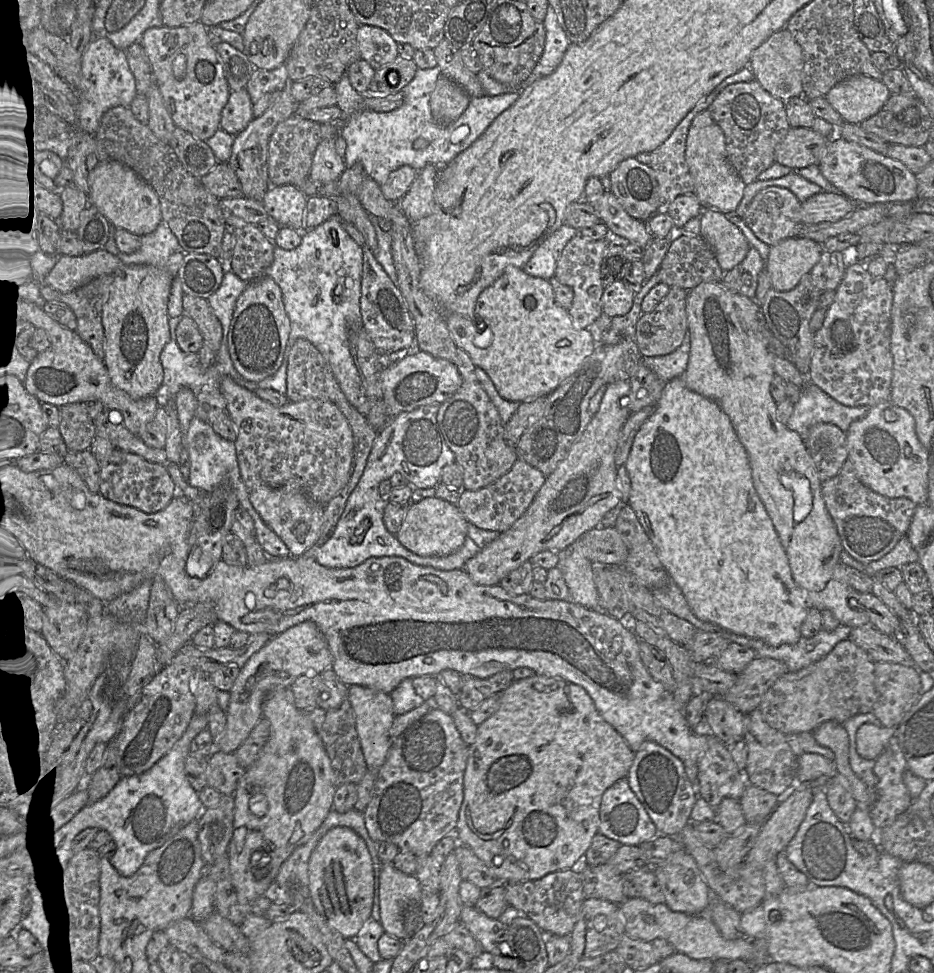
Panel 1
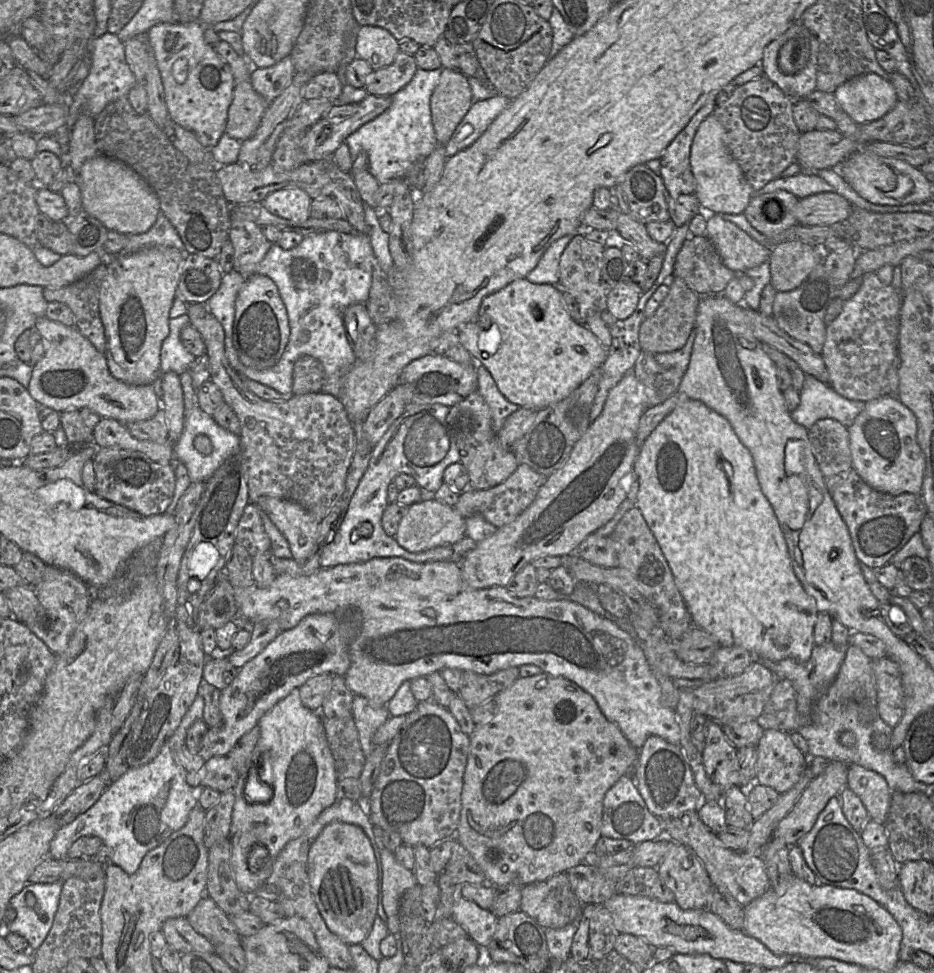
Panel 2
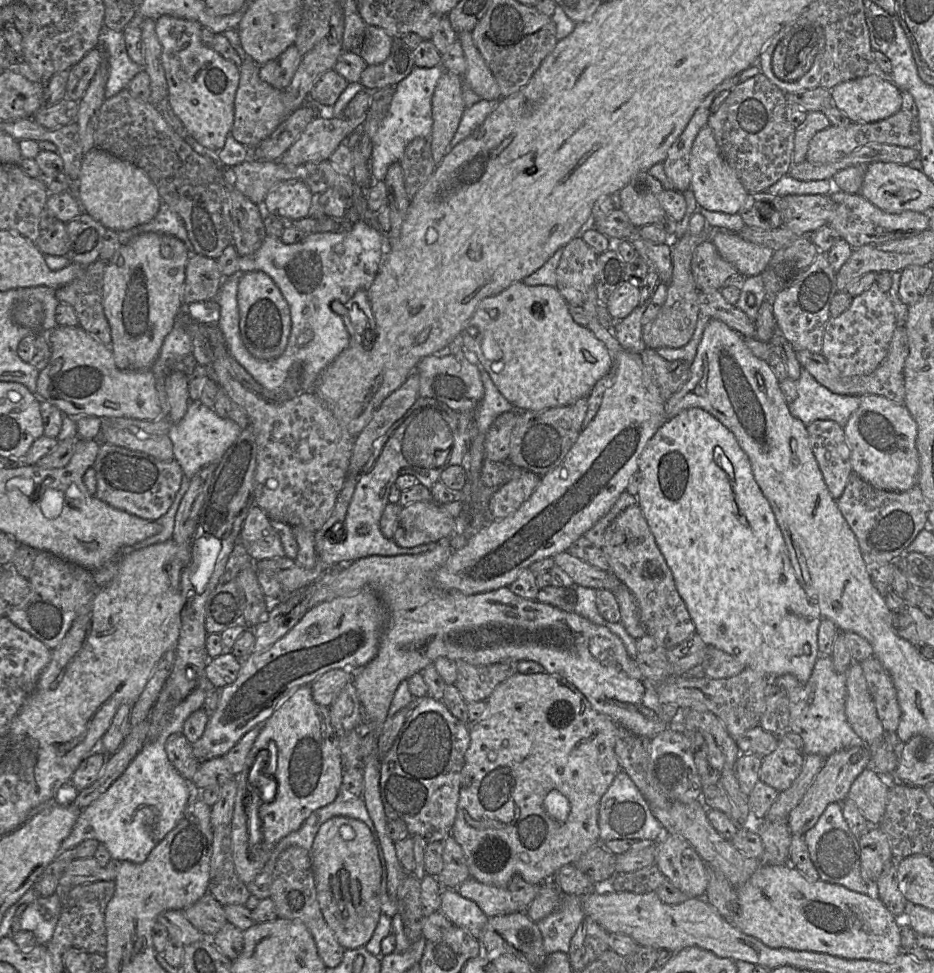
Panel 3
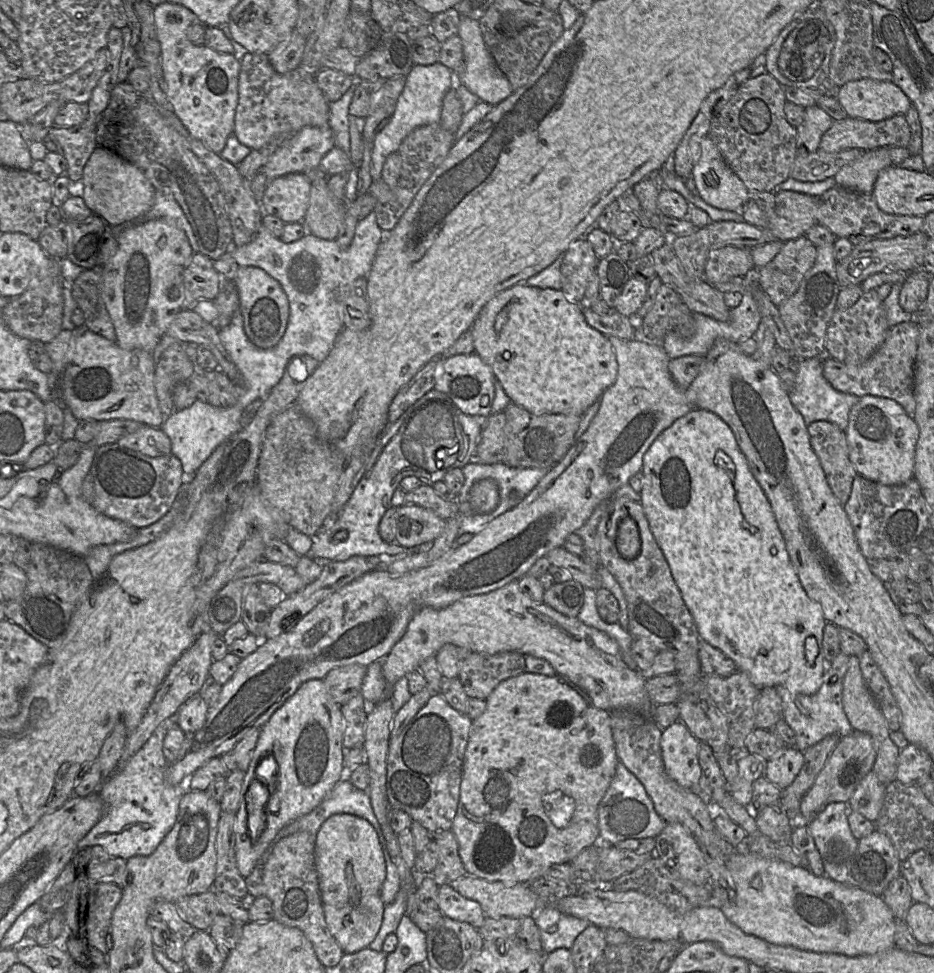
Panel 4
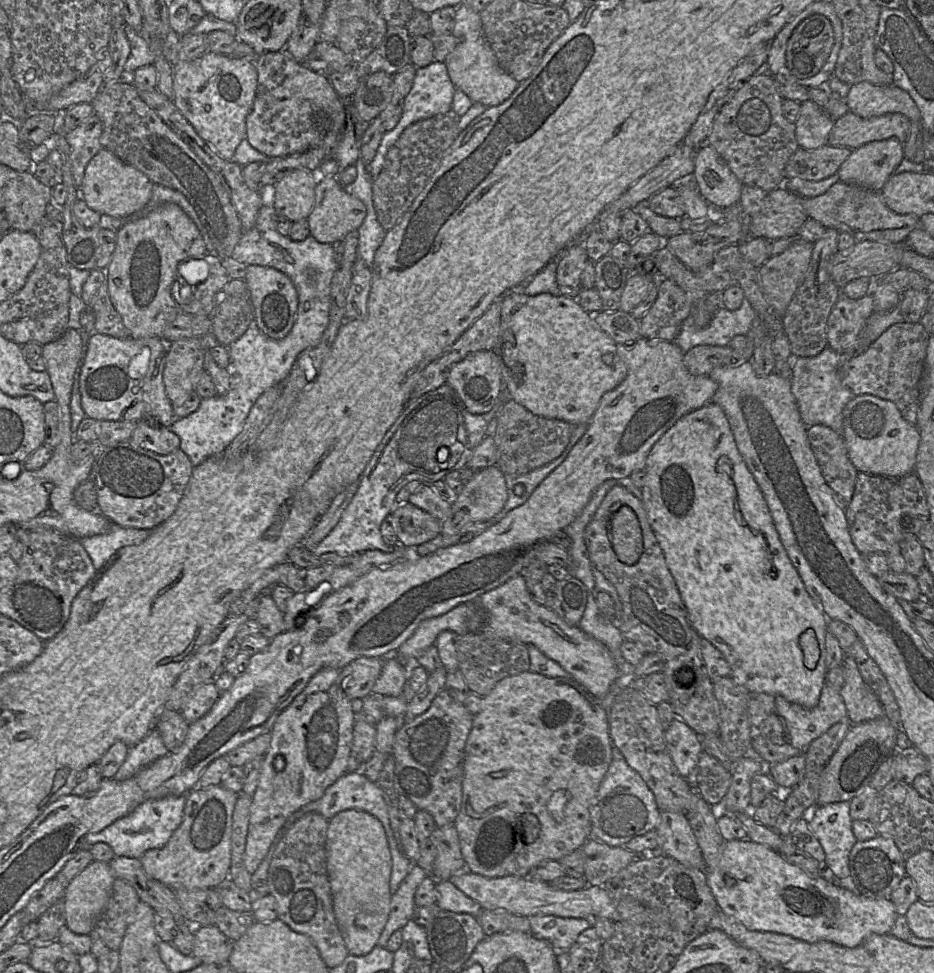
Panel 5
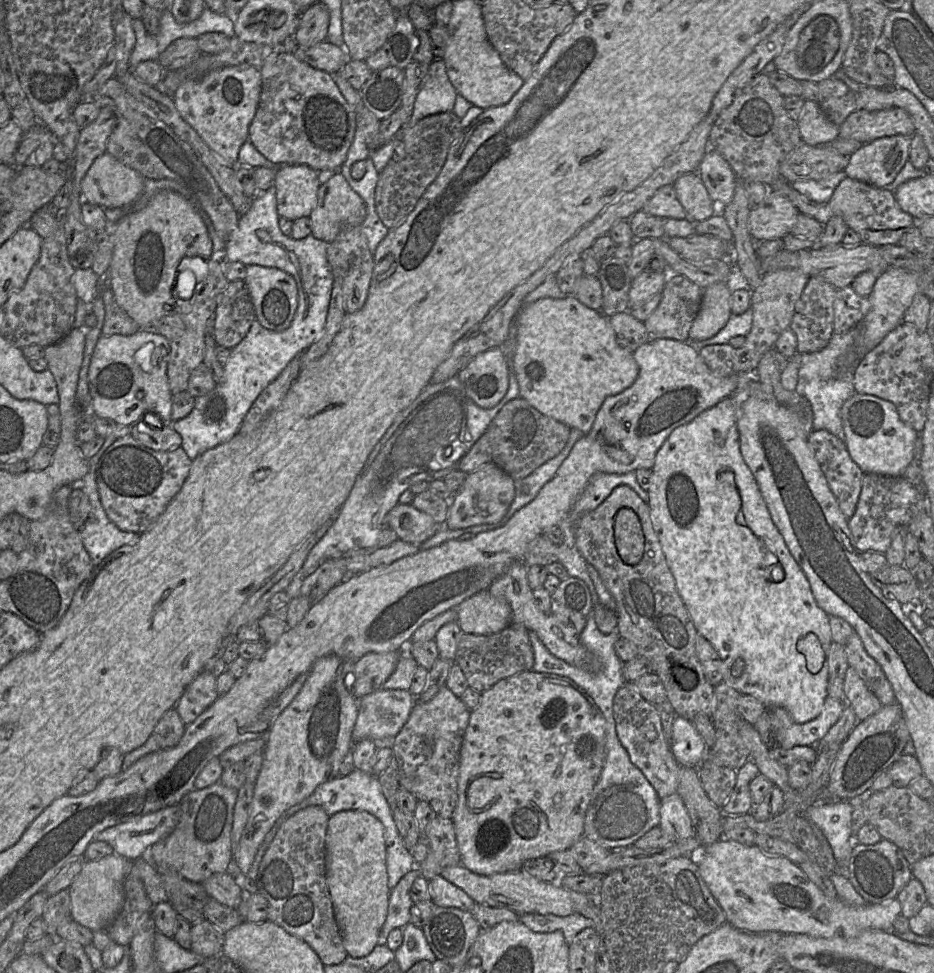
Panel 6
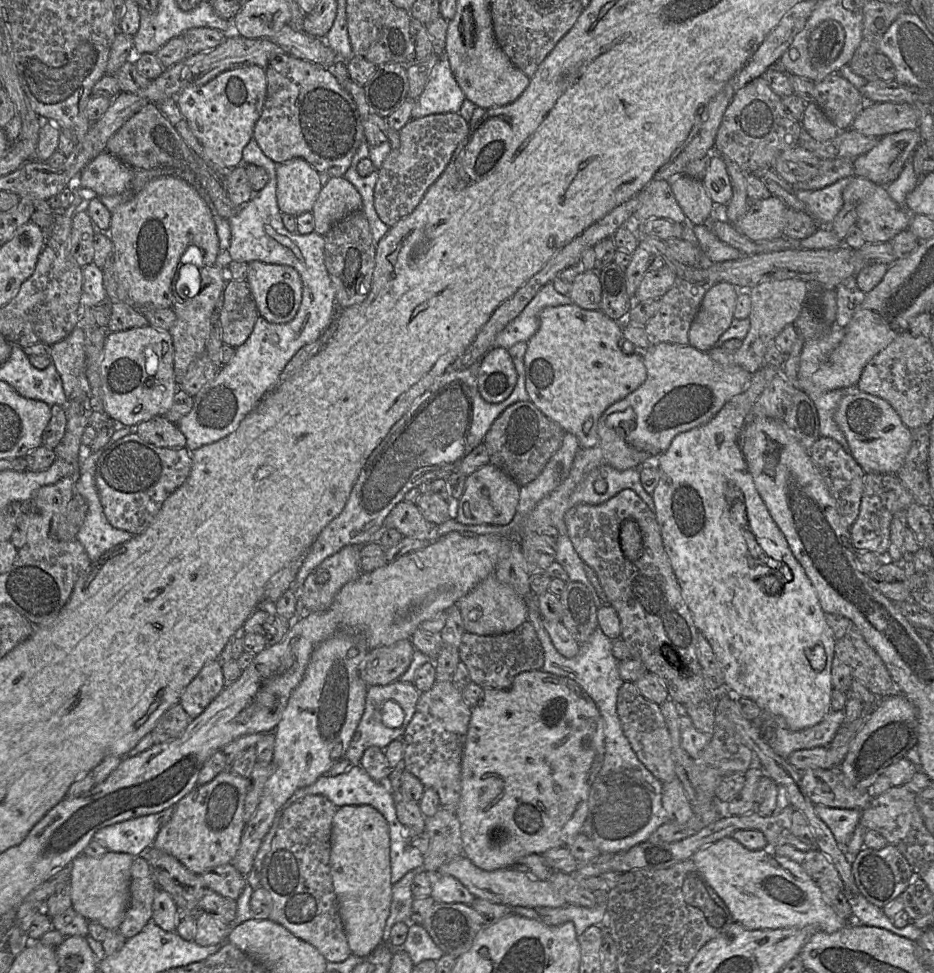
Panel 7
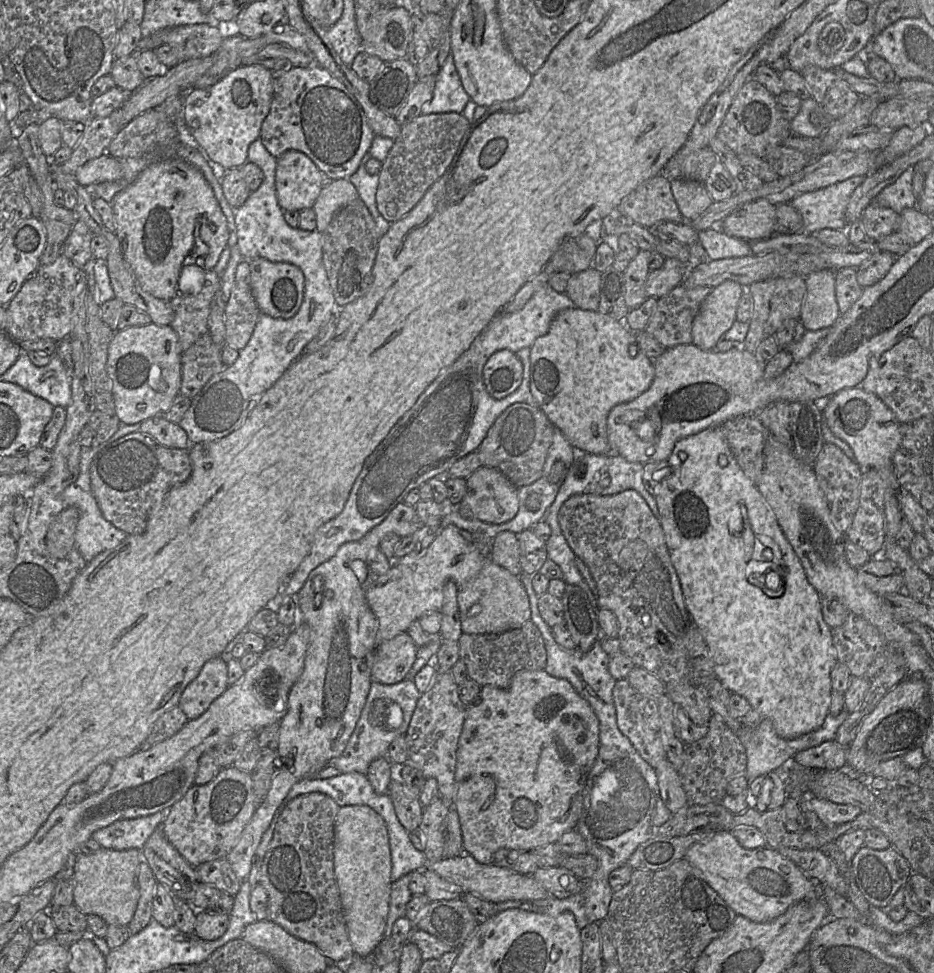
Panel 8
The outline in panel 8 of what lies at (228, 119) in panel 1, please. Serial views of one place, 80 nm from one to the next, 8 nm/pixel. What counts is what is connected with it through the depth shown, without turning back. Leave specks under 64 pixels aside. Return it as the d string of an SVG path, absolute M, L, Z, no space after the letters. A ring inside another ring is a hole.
M316 63L306 68L292 67L290 70L272 71L272 82L273 98L258 138L266 150L275 158L288 150L300 151L332 180L348 179L353 175L376 136L355 96L338 78Z

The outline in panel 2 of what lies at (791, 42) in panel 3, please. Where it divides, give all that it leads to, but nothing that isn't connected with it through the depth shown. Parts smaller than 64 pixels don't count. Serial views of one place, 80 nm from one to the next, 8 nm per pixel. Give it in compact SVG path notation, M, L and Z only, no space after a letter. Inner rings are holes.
M803 28L798 36L790 38L778 51L777 66L786 75L802 70L810 58L811 34Z

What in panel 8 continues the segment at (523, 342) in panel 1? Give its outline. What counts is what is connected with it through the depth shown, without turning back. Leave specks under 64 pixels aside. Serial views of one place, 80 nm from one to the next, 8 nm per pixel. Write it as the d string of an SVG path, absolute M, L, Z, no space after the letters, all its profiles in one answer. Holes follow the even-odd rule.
M578 307L568 308L560 311L552 320L547 334L538 337L530 351L530 390L539 407L547 416L549 421L559 428L570 444L577 452L588 452L596 455L607 455L610 452L610 445L607 434L607 417L613 407L621 403L627 403L645 392L653 382L655 376L654 360L639 350L636 356L629 354L629 346L636 342L636 332L629 329L625 323L604 315L599 311L583 310Z

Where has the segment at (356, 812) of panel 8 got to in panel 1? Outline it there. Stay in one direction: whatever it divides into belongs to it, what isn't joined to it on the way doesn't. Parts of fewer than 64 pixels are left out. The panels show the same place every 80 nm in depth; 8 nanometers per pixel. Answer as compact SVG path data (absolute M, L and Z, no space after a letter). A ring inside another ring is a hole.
M348 827L330 829L311 853L308 878L310 897L318 914L344 939L354 939L371 919L374 899L373 864L363 838Z

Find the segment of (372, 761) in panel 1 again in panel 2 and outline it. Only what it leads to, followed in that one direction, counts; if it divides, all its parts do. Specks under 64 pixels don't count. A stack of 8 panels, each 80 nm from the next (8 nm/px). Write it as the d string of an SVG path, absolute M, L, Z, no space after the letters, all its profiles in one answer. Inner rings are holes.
M354 695L352 715L359 734L362 751L367 757L374 749L372 737L376 730L390 717L387 706L374 708L360 695Z

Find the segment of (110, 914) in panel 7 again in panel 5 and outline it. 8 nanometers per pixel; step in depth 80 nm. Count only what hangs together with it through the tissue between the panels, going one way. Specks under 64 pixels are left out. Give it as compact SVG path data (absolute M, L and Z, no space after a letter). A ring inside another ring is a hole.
M92 861L76 875L65 889L65 926L76 934L90 934L107 907L115 879L109 862L101 861Z

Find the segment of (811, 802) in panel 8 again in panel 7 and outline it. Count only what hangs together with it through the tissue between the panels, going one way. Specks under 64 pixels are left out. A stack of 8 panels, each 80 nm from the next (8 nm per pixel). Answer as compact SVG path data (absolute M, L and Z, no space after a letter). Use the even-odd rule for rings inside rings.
M813 806L815 814L830 829L836 842L845 848L859 823L861 810Z

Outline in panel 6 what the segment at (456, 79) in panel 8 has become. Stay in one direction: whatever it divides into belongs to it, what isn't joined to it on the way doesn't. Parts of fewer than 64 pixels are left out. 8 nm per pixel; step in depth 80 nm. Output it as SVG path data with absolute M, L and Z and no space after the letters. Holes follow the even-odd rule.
M443 58L433 60L416 96L412 114L403 127L410 127L433 114L451 112L456 96L457 90L448 78Z

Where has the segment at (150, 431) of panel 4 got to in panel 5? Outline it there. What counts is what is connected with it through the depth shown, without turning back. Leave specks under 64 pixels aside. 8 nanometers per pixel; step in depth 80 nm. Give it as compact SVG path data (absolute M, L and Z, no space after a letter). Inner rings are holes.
M152 420L139 421L129 440L138 447L159 455L170 454L179 448L180 438L170 427L154 426Z

